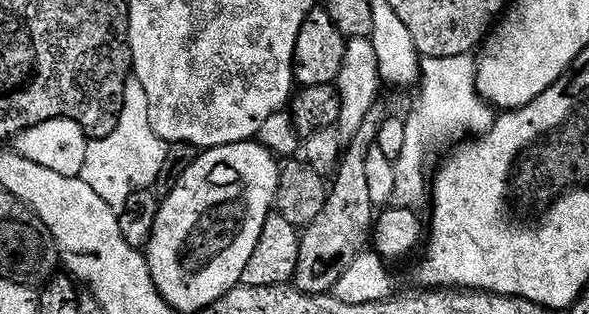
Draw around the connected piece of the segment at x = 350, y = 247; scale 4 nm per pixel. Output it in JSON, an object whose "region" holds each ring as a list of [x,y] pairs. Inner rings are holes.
{"region":[[[379,101],[368,109],[362,125],[355,136],[348,140],[347,147],[338,166],[338,172],[332,177],[324,210],[301,232],[300,261],[296,263],[293,286],[309,295],[328,295],[335,285],[348,273],[348,265],[356,261],[362,252],[371,246],[376,220],[376,208],[372,201],[368,185],[368,153],[372,153],[378,141],[380,127],[388,118],[385,102]]]}

